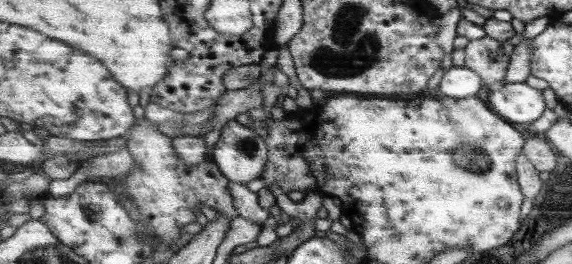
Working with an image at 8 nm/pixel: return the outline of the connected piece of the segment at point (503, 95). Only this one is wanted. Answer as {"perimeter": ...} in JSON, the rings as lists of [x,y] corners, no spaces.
{"perimeter":[[[509,83],[489,94],[491,104],[510,123],[533,124],[547,112],[543,90],[527,83]]]}

